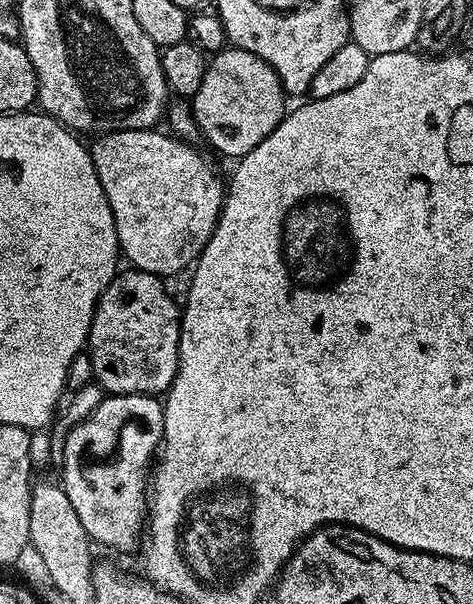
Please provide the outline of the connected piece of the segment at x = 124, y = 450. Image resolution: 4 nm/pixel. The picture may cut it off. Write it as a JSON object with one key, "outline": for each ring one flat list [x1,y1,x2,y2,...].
{"outline":[[145,393,104,396,101,407,67,432,61,484,96,546,127,553,140,544,149,517,149,474,162,444,163,401]]}

